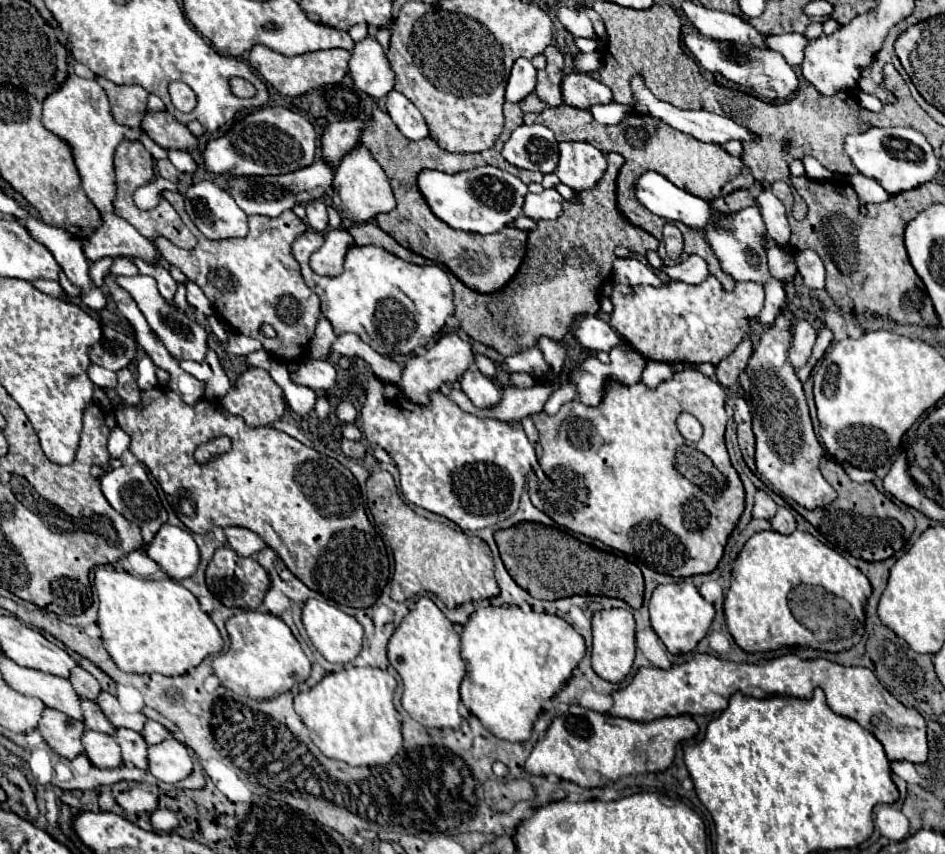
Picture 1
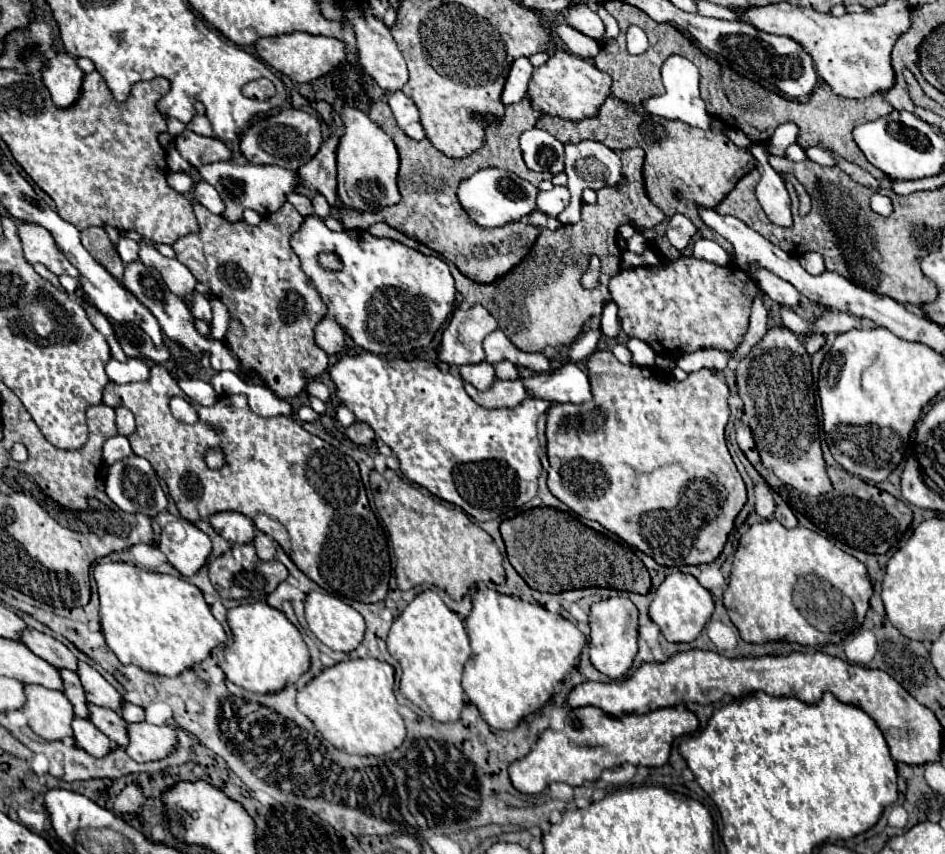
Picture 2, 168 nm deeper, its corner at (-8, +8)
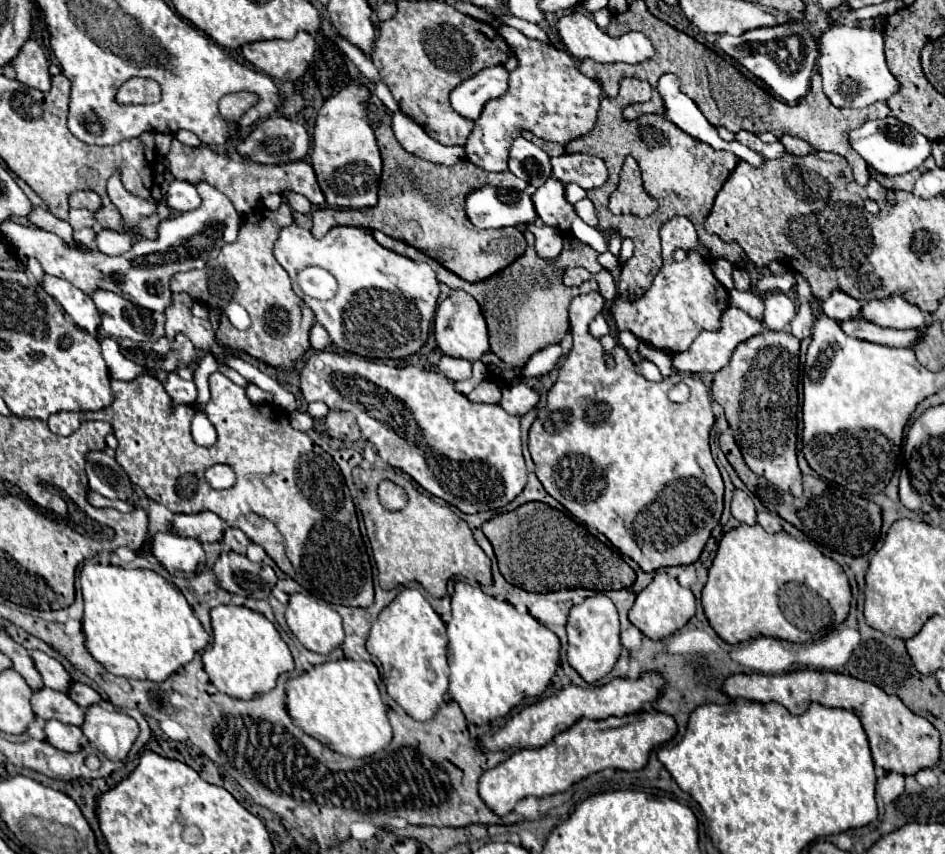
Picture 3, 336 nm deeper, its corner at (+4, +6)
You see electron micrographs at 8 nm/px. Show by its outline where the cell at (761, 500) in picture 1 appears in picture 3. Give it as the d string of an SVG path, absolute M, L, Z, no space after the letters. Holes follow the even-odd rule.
M734 491L732 497L732 515L746 525L754 525L756 523L756 507L752 503L752 499L744 493L744 491Z

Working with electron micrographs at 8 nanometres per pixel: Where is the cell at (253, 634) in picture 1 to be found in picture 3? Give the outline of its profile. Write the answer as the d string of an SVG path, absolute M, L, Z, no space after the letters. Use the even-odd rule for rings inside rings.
M218 605L210 611L210 617L214 643L202 653L202 661L218 691L238 699L252 699L260 693L272 691L282 673L294 671L294 659L288 645L262 613L248 607Z

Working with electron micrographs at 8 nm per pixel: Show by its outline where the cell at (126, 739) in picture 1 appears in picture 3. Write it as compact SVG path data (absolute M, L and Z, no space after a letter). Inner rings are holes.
M44 687L32 697L32 707L38 717L58 719L68 725L84 725L84 709L74 703L66 693L56 693L54 689Z

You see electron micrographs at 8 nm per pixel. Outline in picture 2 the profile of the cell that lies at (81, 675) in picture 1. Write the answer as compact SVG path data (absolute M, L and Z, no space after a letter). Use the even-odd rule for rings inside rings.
M26 627L22 631L22 635L20 635L20 643L24 647L28 647L34 655L38 655L40 659L48 661L54 667L66 667L70 671L76 671L74 653L64 643L60 643L58 639L54 639L50 635L44 635L44 633L36 631L36 629Z

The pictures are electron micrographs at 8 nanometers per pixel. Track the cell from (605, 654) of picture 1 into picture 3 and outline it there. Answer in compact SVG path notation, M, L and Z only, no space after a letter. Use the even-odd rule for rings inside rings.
M602 593L584 599L580 605L574 605L570 609L566 631L568 631L568 661L580 673L580 677L586 683L596 683L602 677L606 677L622 653L620 619L616 605Z

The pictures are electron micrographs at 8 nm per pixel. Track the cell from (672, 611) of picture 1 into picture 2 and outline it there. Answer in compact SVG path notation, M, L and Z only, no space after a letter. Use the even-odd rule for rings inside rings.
M676 571L660 583L654 601L650 603L648 615L660 627L662 635L670 643L688 643L700 635L700 631L704 629L712 611L714 611L712 595L696 581L696 577Z

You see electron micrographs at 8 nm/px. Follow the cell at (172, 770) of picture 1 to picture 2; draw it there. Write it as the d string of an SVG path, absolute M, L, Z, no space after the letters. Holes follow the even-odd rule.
M128 723L128 745L124 751L130 759L144 763L166 757L176 747L176 733L168 725L150 725L150 723Z

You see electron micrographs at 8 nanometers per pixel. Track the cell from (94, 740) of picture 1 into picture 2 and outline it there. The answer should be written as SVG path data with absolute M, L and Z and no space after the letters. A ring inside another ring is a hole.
M74 717L72 719L72 731L74 731L74 741L80 749L84 749L86 753L90 753L92 757L100 757L106 755L114 743L100 731L96 731L96 727L92 727L92 723L88 723L88 719L80 719Z

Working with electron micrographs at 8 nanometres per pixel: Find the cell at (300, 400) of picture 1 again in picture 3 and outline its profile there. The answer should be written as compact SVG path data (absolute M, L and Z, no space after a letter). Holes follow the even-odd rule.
M302 411L288 413L288 421L294 429L300 429L300 431L308 431L308 429L314 427L314 419L308 413L302 413Z

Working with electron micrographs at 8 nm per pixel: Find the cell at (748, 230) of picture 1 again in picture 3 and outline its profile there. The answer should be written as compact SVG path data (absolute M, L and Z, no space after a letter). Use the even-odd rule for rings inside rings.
M766 293L764 297L764 323L772 331L782 331L796 315L794 301L784 293Z

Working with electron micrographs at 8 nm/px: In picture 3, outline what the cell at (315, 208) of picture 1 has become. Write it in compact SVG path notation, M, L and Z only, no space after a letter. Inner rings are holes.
M284 193L288 205L294 209L294 211L300 211L300 213L310 213L312 209L312 203L304 197L304 195L298 195L298 193Z

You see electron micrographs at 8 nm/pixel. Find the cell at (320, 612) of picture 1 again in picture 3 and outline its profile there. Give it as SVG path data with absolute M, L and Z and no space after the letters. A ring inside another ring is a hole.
M310 594L290 595L286 623L296 639L314 653L328 655L344 641L342 617L336 613L335 605Z

